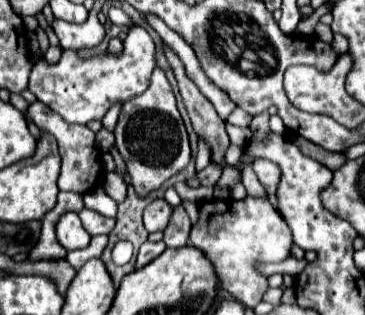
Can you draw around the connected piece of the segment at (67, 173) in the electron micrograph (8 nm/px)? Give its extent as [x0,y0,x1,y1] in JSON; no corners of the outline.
[26,101,104,193]

